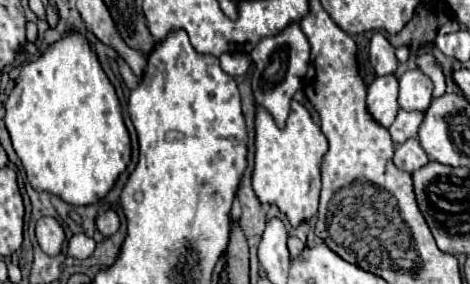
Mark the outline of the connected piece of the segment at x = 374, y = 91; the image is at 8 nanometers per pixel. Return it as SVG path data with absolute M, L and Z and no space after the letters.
M386 75L376 77L376 81L368 87L368 111L372 117L384 125L390 127L398 113L398 77Z

